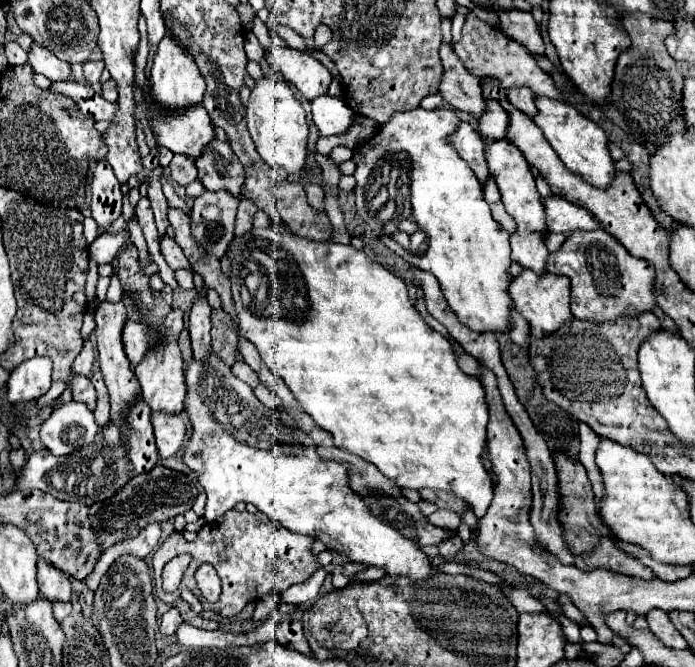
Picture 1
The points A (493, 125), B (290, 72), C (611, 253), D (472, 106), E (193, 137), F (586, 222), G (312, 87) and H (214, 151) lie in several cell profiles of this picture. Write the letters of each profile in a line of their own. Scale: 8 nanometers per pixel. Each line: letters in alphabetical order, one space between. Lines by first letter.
A
B G
C
D
E
F
H

